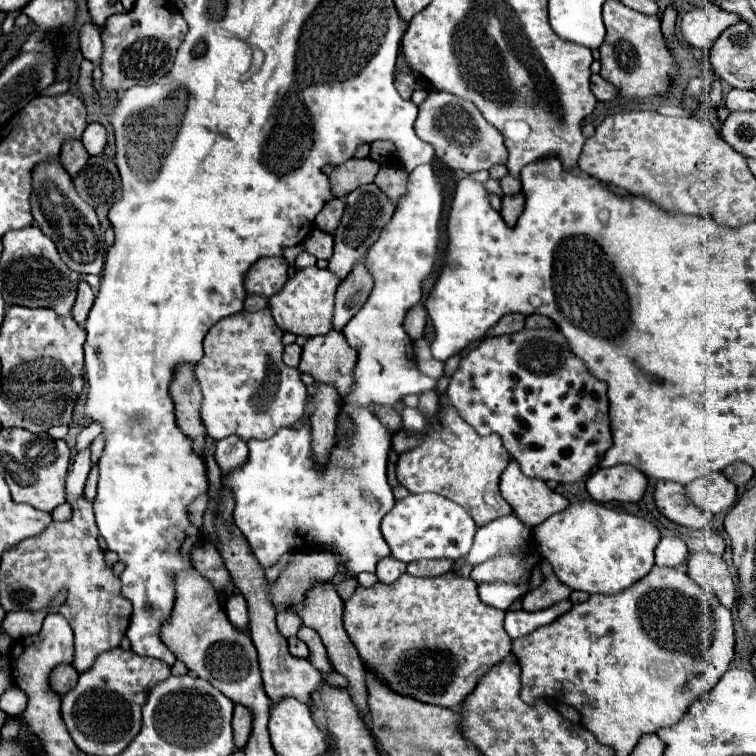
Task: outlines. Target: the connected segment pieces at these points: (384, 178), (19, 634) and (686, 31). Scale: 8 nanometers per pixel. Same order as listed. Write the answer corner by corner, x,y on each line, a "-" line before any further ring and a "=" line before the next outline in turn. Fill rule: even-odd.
381,166
379,174
375,176
375,184
395,202
399,196
403,196
403,188
407,186
407,176
409,174
403,172
399,166
=
23,610
9,612
3,620
3,630
15,640
33,636
41,630
45,616
47,616
47,612
23,612
=
701,4
699,8
689,10
681,20
681,38
701,50
709,50
719,34
731,24
739,22
739,18
731,12
715,8
713,4

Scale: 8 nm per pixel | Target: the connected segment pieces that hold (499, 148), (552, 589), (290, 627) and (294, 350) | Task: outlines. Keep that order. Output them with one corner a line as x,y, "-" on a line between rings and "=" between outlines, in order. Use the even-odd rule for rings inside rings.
431,90
427,94
425,102
419,106
415,132
419,138
429,142
435,148
437,158
441,158
453,170
463,170
471,174
479,170
489,170
493,164
507,162
503,136
491,124
487,124
487,120
471,102
447,92
=
542,559
539,563
539,569
545,580
539,588
529,590
523,598
523,610
525,612
537,612
537,610
545,610
547,606
553,606
561,600
567,600
571,594
571,588
567,588
565,584
561,584
557,580
557,576
553,574
553,569
546,559
=
277,612
277,630
285,636
291,638
297,634
299,626
301,626
301,618
295,612
=
289,344
285,346
285,352
283,352
283,360
287,366
293,366
297,368
299,360
301,360
301,354
303,354
303,348
299,344

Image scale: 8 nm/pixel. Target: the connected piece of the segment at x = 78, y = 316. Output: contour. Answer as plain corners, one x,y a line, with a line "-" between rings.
81,278
81,280
79,280
79,286
77,286
77,300
75,300
75,306
73,306
73,310
71,310
73,318
75,318
79,324
85,322
85,318
87,318
91,306
93,306
93,300
95,300
95,294
93,294
91,286

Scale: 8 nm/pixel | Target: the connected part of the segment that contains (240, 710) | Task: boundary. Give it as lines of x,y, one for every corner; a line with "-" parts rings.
235,704
233,712
233,734
235,734
235,744
237,748
243,748
251,736
253,728
253,712
247,706

